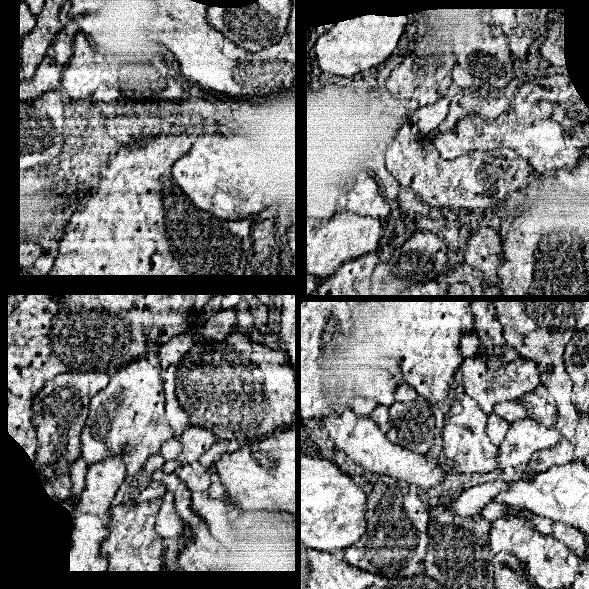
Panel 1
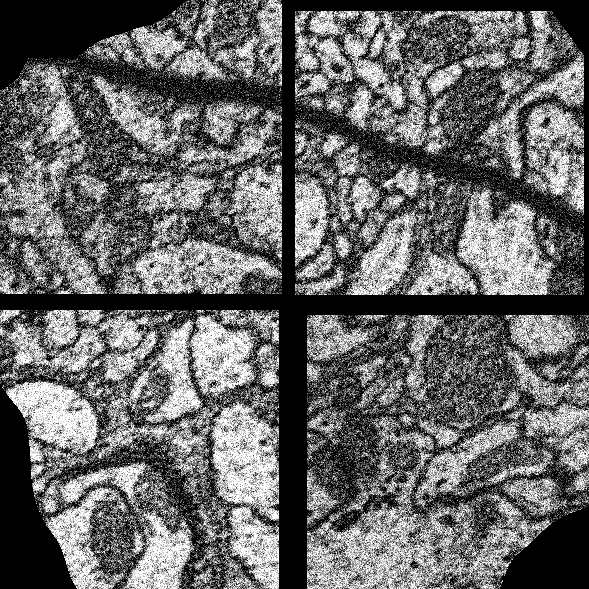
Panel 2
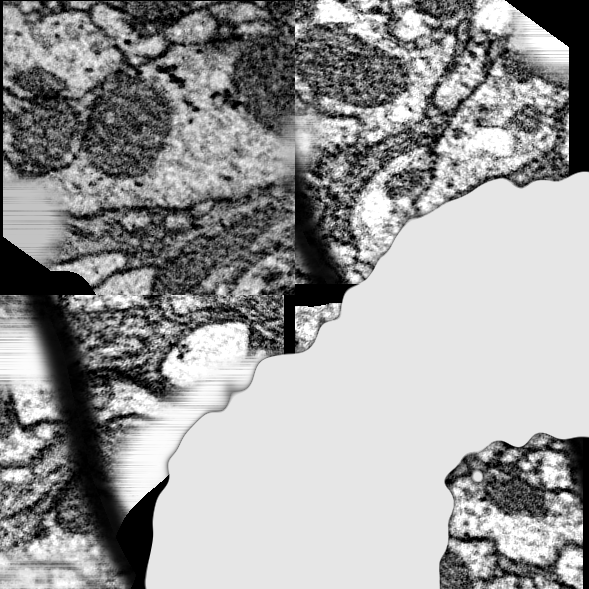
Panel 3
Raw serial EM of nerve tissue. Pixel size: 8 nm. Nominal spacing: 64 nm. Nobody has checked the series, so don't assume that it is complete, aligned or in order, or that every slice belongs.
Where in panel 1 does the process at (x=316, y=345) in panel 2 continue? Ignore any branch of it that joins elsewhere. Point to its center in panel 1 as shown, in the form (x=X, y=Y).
(x=316, y=353)

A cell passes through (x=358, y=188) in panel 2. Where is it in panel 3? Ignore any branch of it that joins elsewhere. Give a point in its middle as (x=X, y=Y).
(x=544, y=469)

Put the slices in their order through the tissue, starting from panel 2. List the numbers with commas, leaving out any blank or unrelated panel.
2, 1, 3

